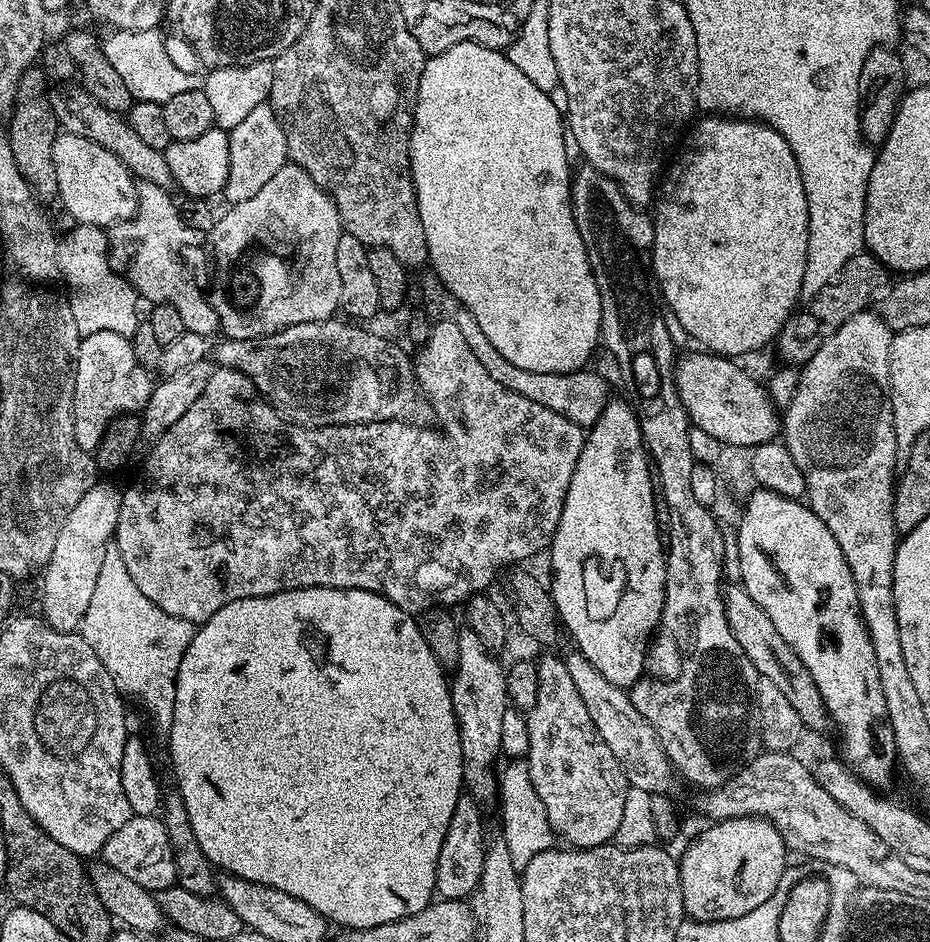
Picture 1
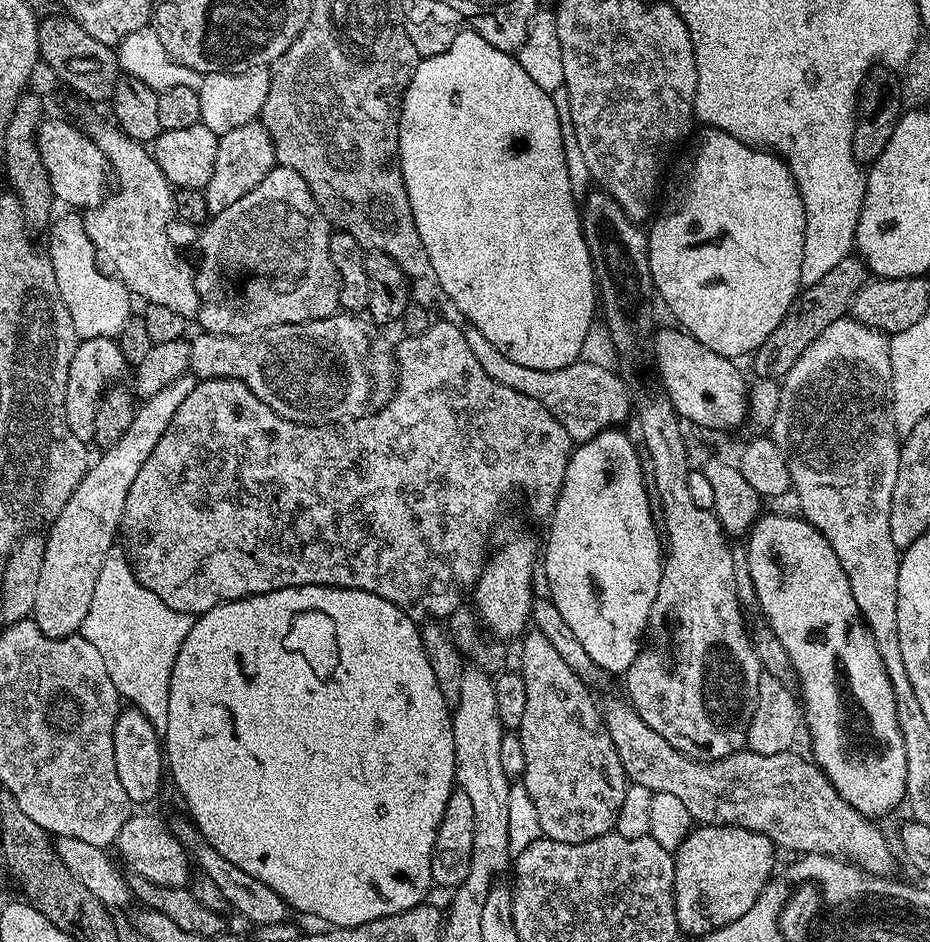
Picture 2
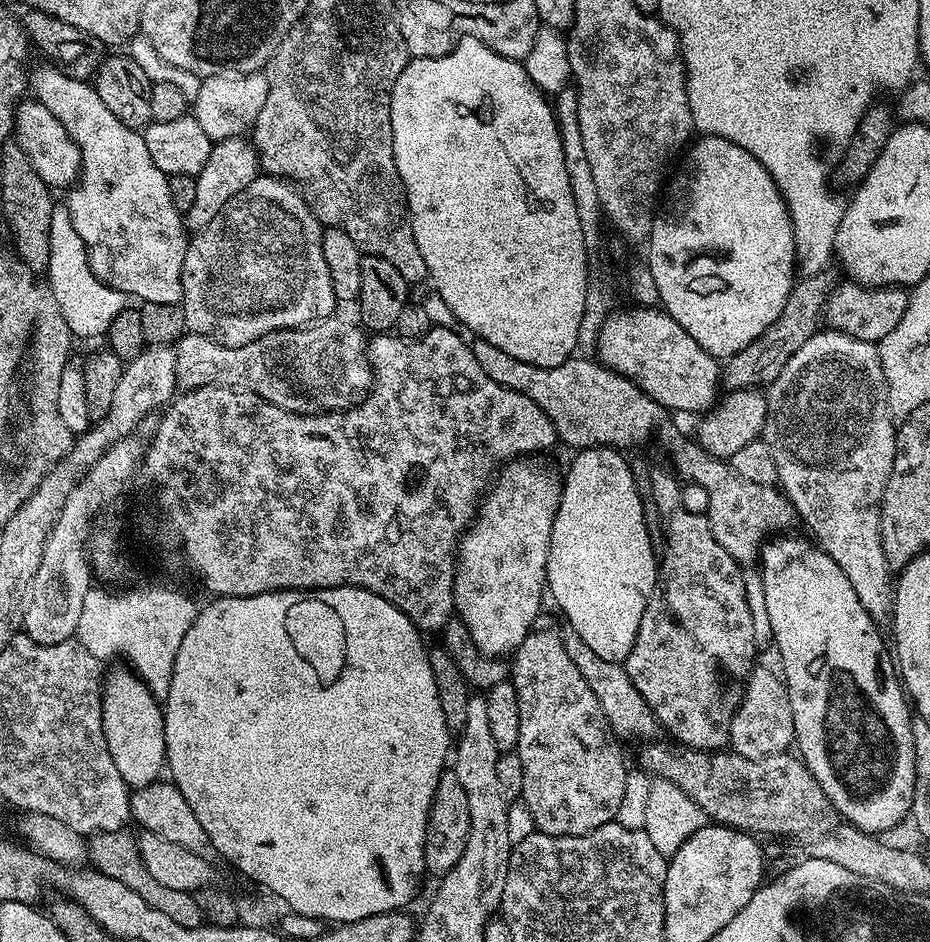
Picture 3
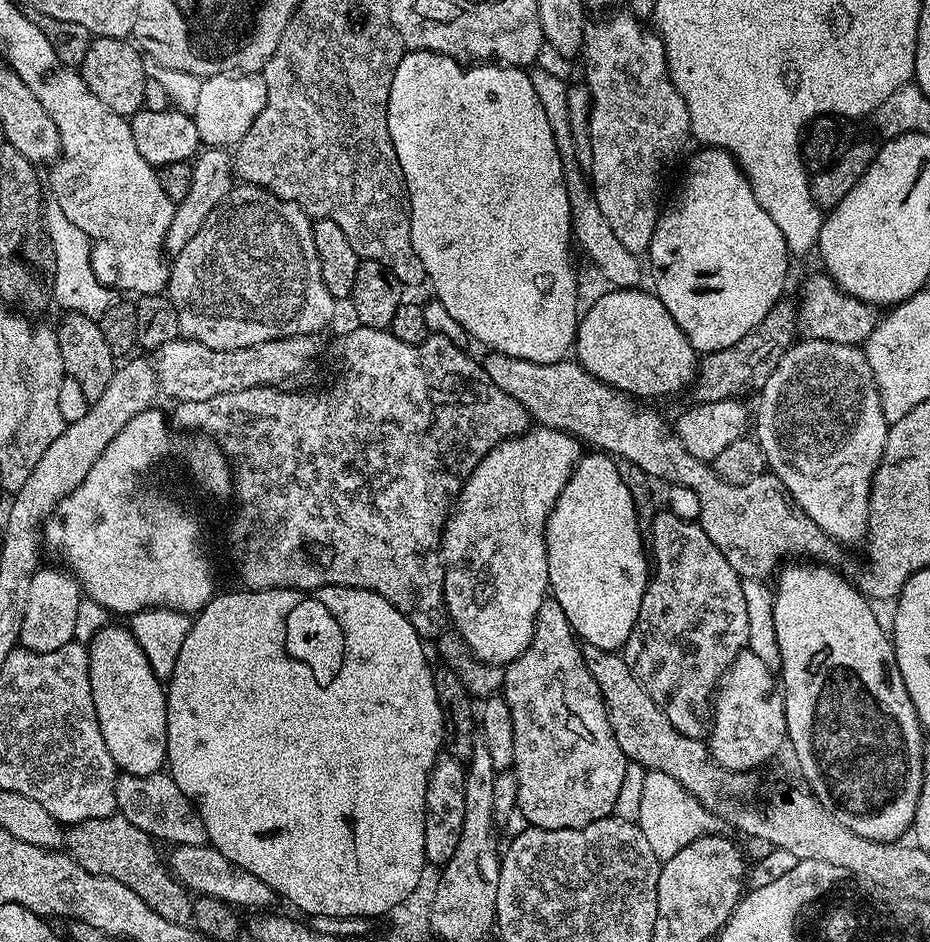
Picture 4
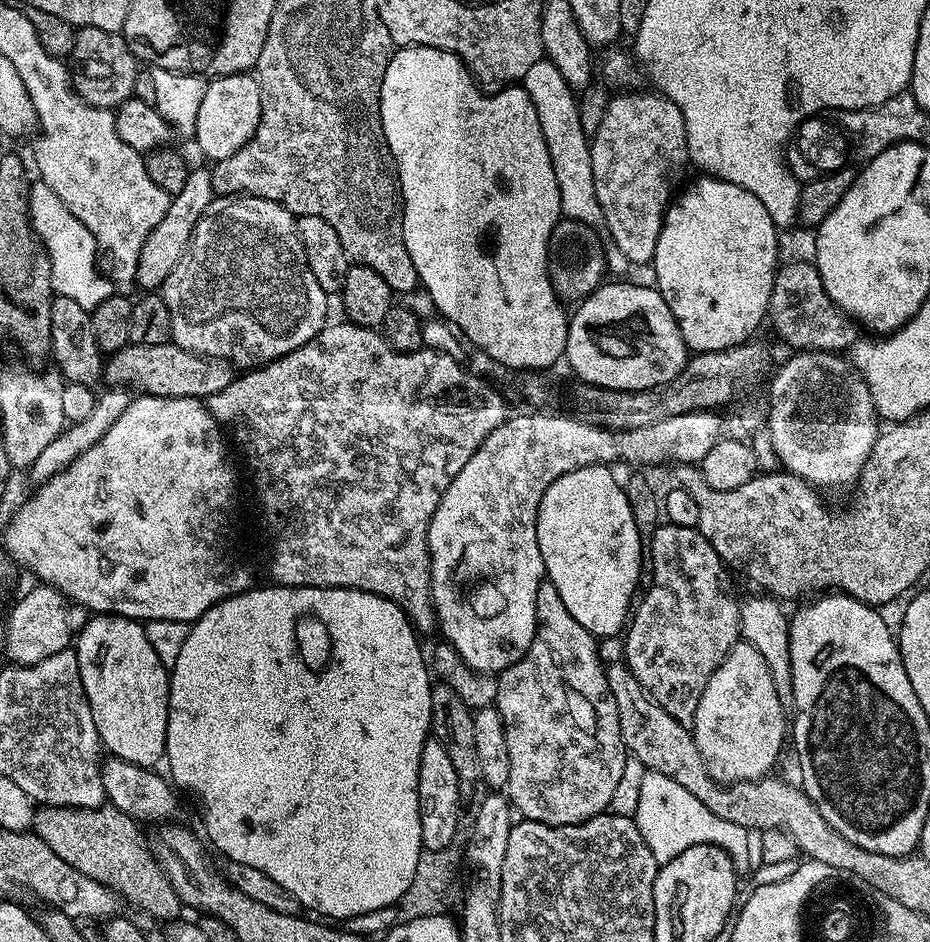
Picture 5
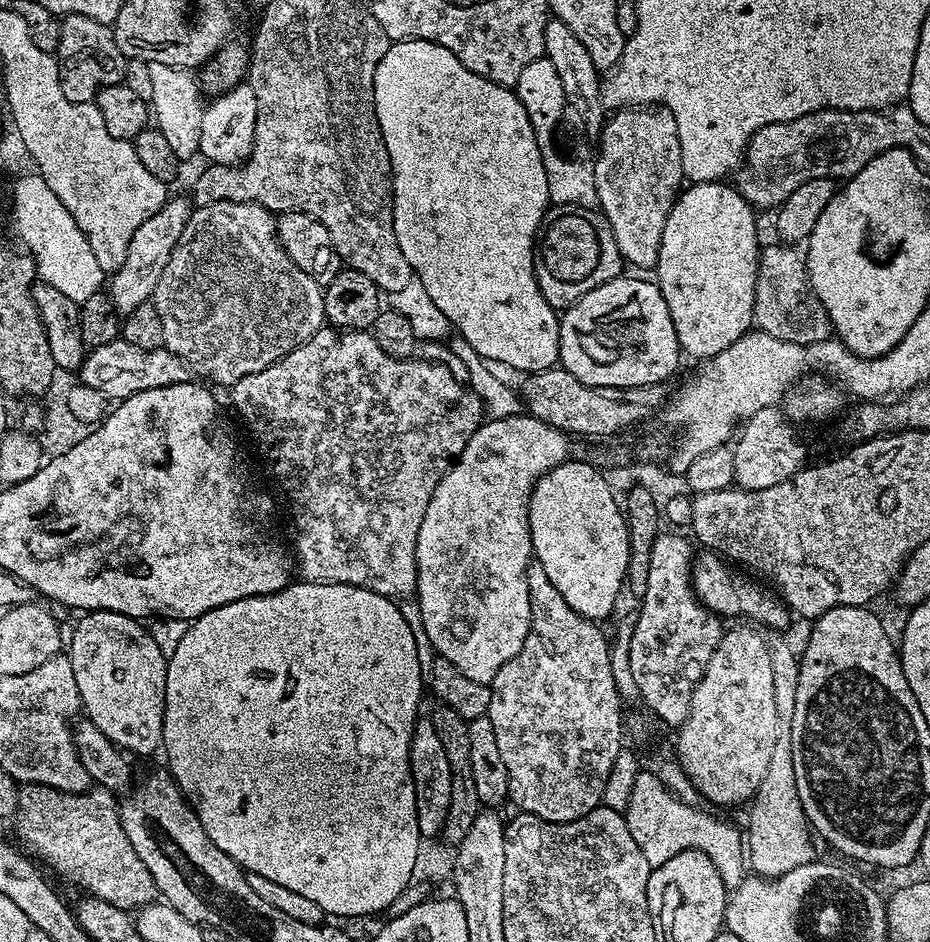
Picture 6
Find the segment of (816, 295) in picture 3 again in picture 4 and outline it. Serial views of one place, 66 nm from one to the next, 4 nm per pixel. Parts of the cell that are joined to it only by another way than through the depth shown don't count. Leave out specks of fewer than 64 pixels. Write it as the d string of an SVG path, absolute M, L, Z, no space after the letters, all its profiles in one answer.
M788 298L780 299L769 314L735 345L707 353L701 359L692 388L695 396L693 399L697 403L713 403L742 396L742 393L748 390L760 389L781 361L782 354L795 343L798 325L797 305L793 301L788 301Z

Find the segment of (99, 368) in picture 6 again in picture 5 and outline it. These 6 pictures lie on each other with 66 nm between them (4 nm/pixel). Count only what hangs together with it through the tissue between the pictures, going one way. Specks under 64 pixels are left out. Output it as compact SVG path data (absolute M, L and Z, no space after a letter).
M174 343L166 344L134 344L111 353L105 359L103 379L112 386L129 386L141 384L141 389L154 396L199 396L210 398L214 393L221 392L234 379L234 372L227 363L209 362L207 359L193 356L184 348Z

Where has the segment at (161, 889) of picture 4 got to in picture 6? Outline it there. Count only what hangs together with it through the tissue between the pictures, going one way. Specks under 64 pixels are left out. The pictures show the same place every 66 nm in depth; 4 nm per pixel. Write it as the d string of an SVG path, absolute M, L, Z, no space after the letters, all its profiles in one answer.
M26 784L19 789L18 812L24 815L16 824L21 838L60 875L85 888L89 897L125 910L157 899L150 870L142 866L122 830L120 805L112 790L92 786L82 792L59 792L43 784Z

